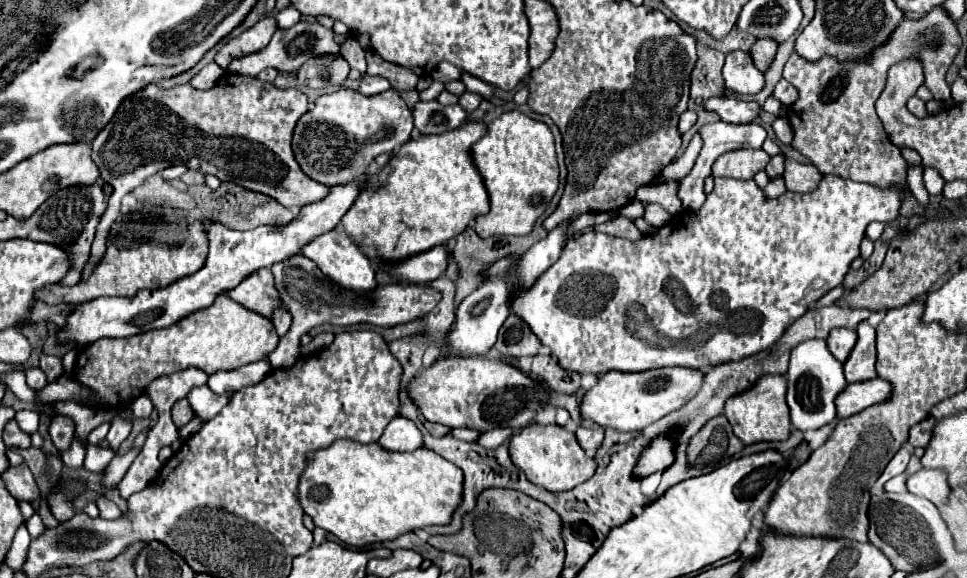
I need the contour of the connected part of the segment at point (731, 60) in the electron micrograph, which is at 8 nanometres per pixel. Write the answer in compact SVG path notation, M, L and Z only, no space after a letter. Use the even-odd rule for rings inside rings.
M742 50L726 54L722 78L726 88L736 94L758 94L764 88L764 74L754 66L750 54Z

